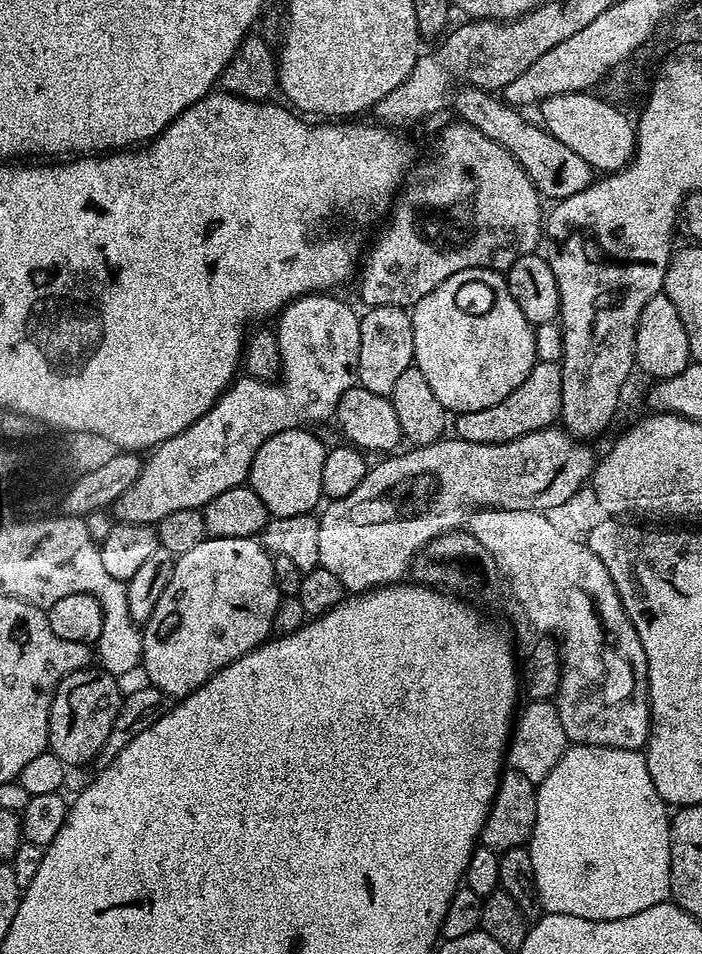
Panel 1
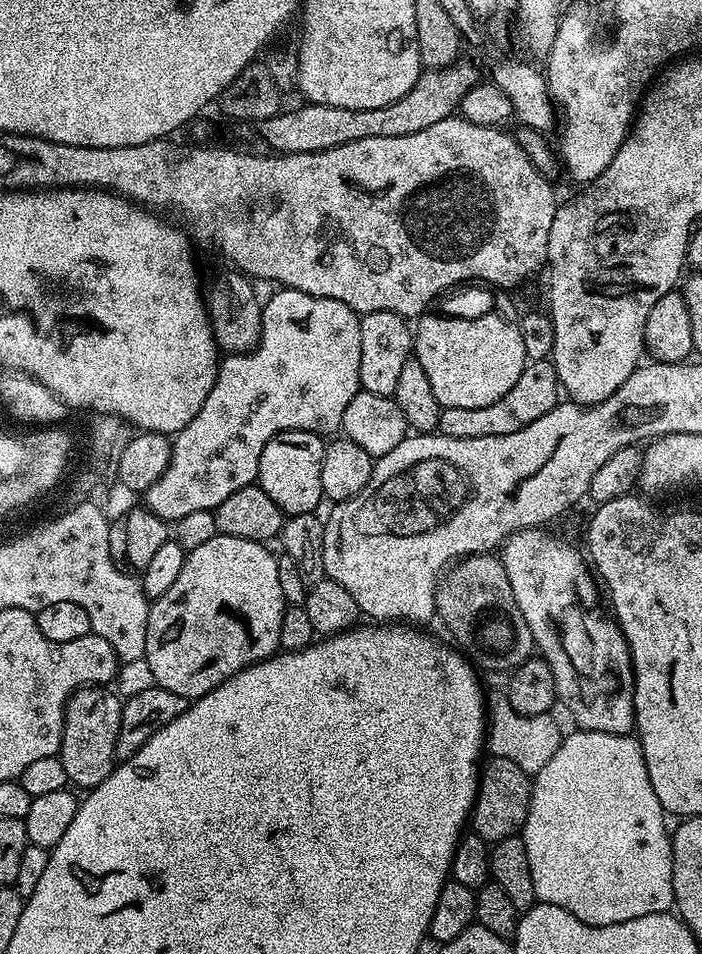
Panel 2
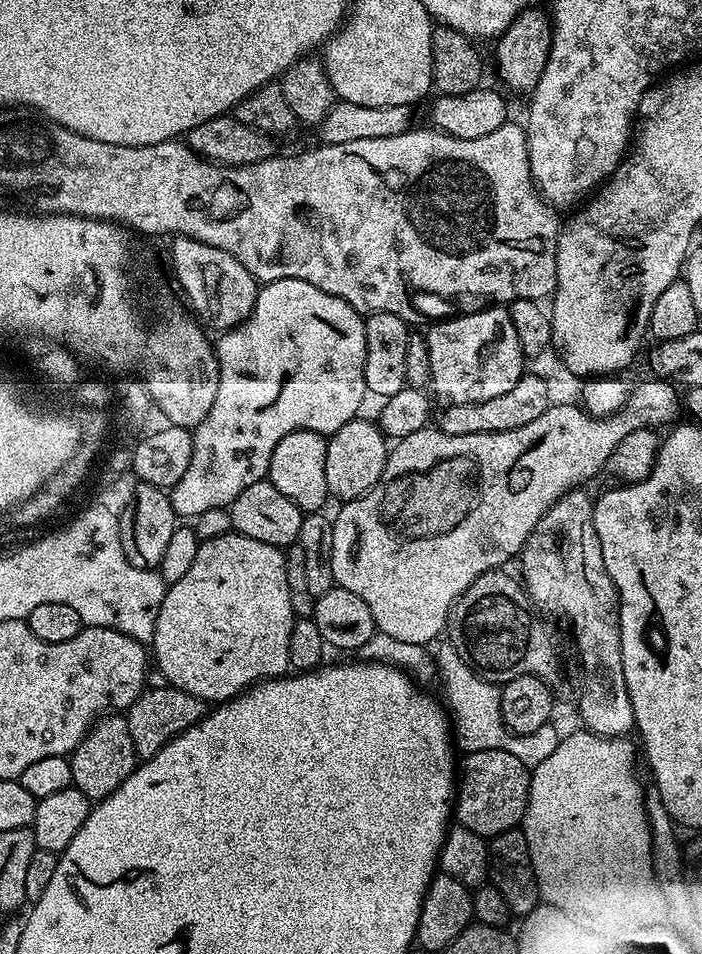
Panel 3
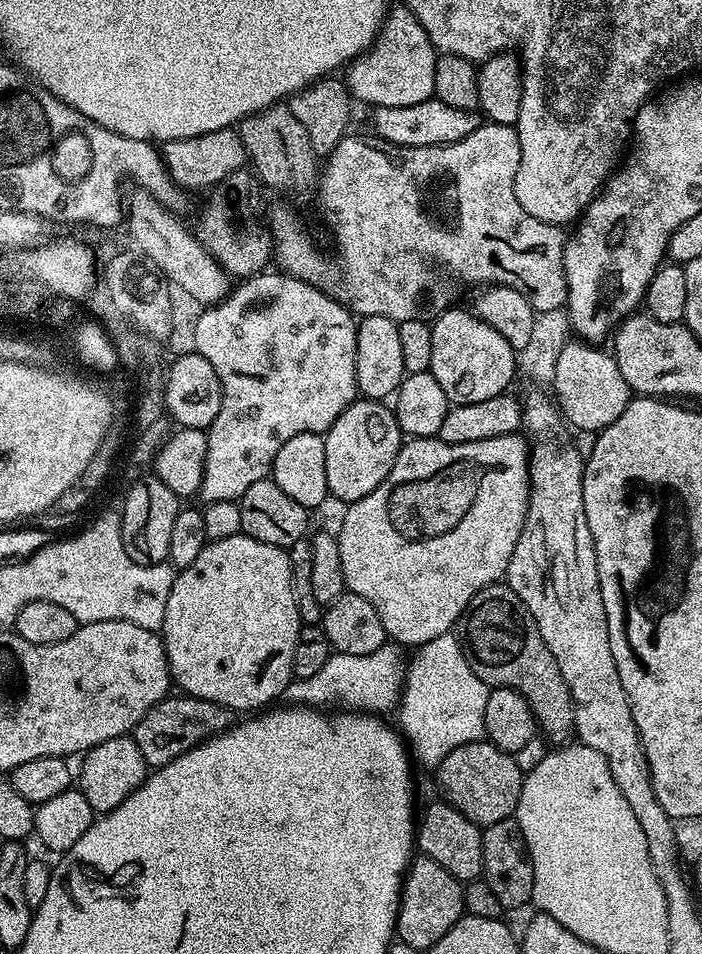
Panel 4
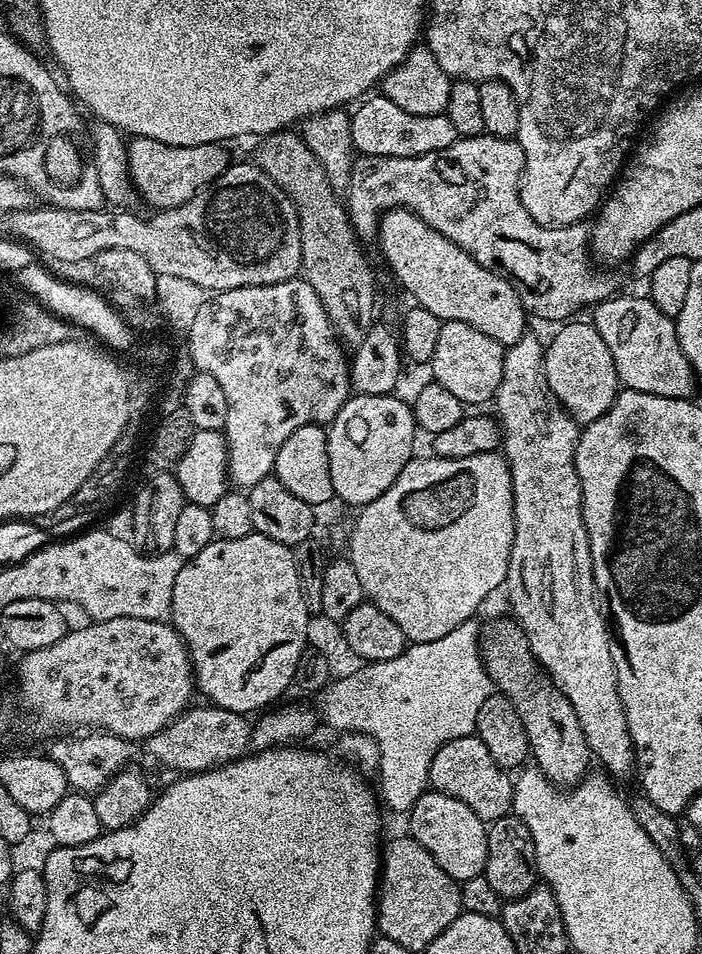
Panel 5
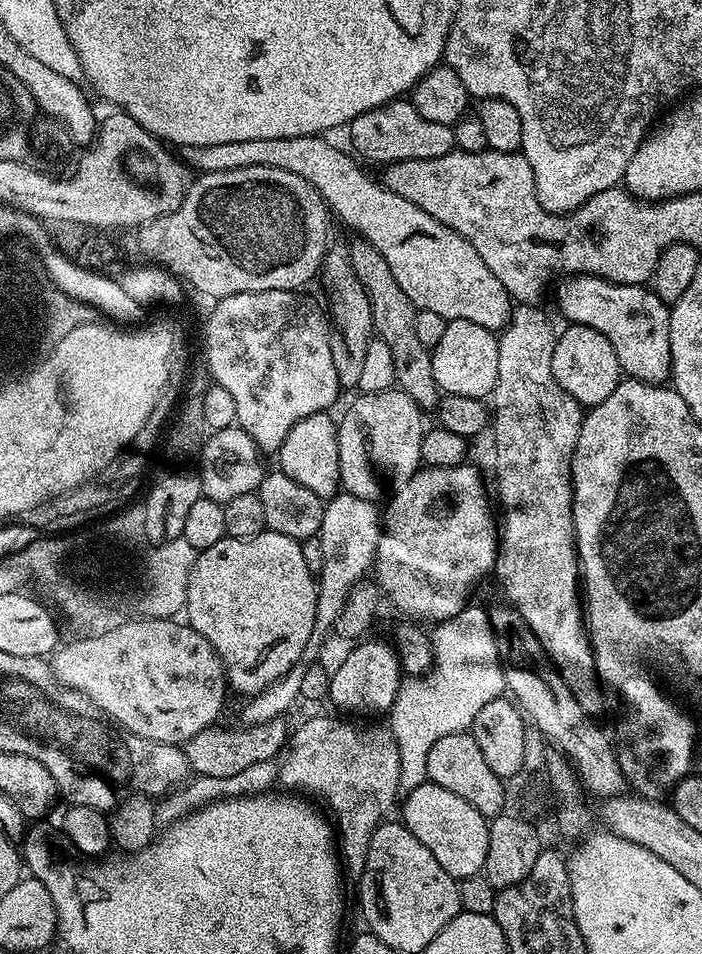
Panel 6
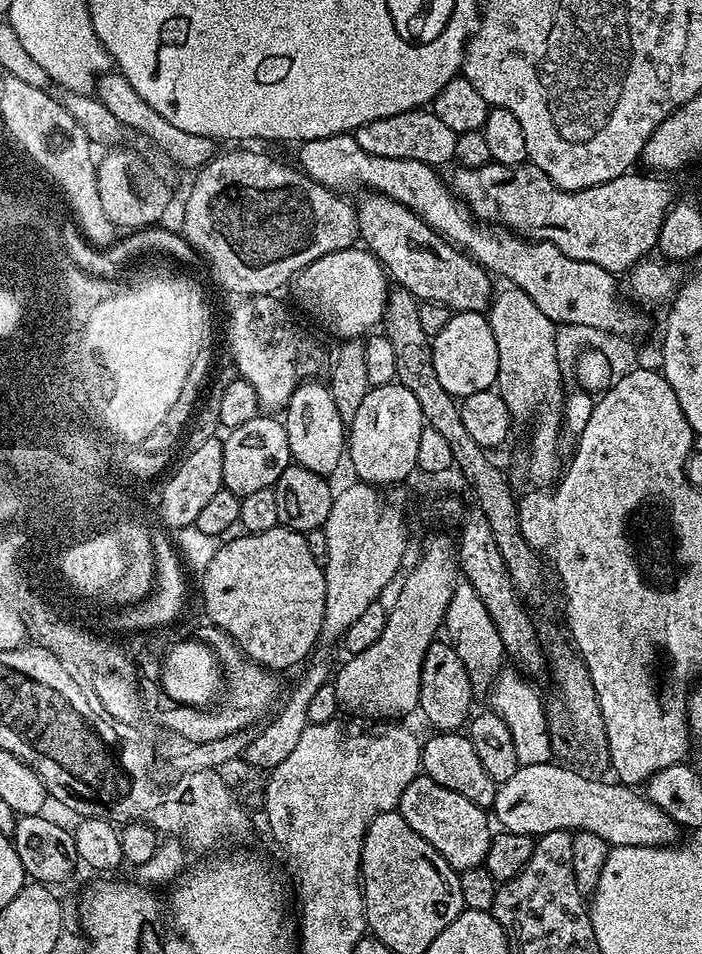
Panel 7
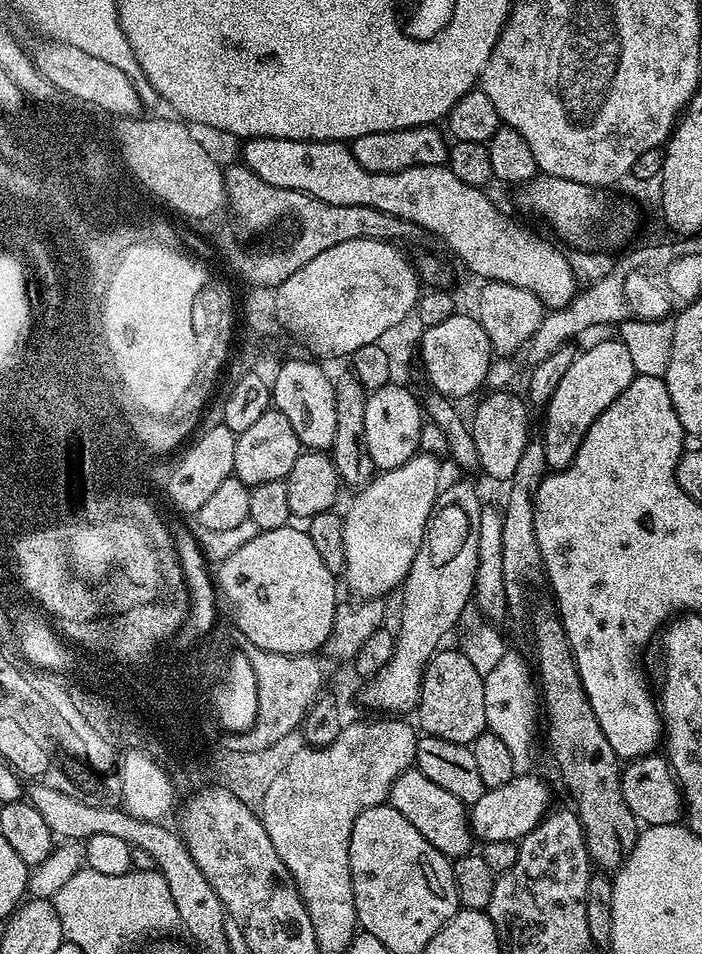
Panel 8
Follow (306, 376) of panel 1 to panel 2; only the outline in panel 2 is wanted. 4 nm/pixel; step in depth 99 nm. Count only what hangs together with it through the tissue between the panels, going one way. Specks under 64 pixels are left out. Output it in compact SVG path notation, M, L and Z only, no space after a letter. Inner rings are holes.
M281 287L276 290L276 293L269 300L265 299L263 301L260 341L257 342L256 347L251 352L228 354L221 359L216 381L210 390L210 394L206 394L206 402L202 402L202 410L198 410L196 417L182 431L175 433L172 440L170 466L166 466L166 474L162 474L162 478L158 478L158 482L154 482L154 486L150 486L142 493L143 507L150 509L155 516L166 522L175 522L186 518L186 514L190 514L194 510L215 510L222 502L226 502L226 498L230 498L230 494L234 494L234 490L242 490L248 484L257 483L258 462L262 458L262 450L266 446L266 442L270 442L270 438L274 438L280 432L325 434L324 432L332 432L335 428L337 431L343 425L346 406L350 406L350 398L354 398L354 394L361 391L360 375L358 374L358 366L361 362L360 316L353 312L350 306L330 298L311 296L297 288Z

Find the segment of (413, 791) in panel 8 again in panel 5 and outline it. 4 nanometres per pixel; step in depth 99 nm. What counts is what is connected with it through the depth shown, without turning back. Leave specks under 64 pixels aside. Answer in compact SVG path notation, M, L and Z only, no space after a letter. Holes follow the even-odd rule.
M425 790L414 802L412 811L407 813L407 831L412 839L420 845L454 878L457 882L463 882L483 876L486 866L486 850L488 849L488 824L466 802L458 802L458 798L450 798L450 794L442 794L435 790Z

